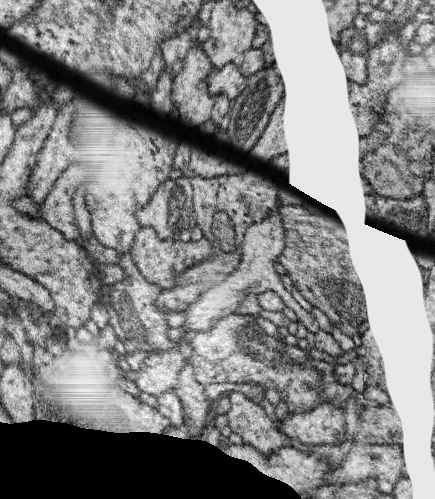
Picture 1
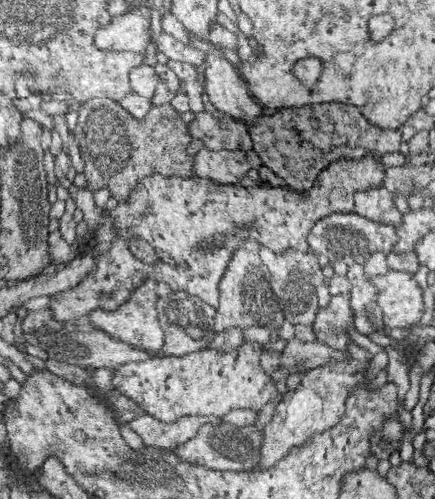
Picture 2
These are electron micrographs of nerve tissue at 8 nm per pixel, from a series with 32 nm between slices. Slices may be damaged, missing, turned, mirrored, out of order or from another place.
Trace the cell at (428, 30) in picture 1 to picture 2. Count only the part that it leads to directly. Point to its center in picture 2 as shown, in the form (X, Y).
(419, 143)

